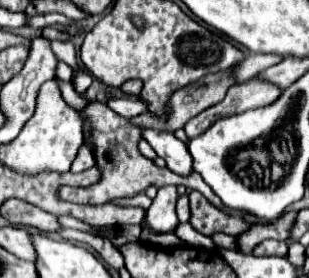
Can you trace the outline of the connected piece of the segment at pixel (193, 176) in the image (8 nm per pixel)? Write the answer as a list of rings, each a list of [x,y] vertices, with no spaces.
[[[90,103],[86,107],[86,111],[82,113],[82,119],[90,119],[92,123],[92,143],[94,143],[94,158],[96,165],[102,171],[100,183],[92,185],[92,187],[70,187],[62,186],[60,189],[60,197],[64,201],[70,203],[82,203],[82,205],[102,205],[102,203],[110,203],[112,199],[122,199],[122,197],[134,197],[144,193],[150,185],[154,187],[164,187],[164,185],[184,185],[188,189],[196,189],[200,191],[212,205],[216,205],[218,209],[232,214],[239,215],[248,223],[272,223],[270,219],[258,219],[249,213],[235,211],[222,205],[222,201],[210,191],[210,187],[206,187],[204,179],[198,173],[190,173],[190,175],[174,175],[170,169],[160,169],[154,165],[154,161],[146,159],[140,155],[138,151],[138,141],[140,141],[140,129],[136,129],[128,119],[116,115],[114,111],[110,111],[106,103]]]

